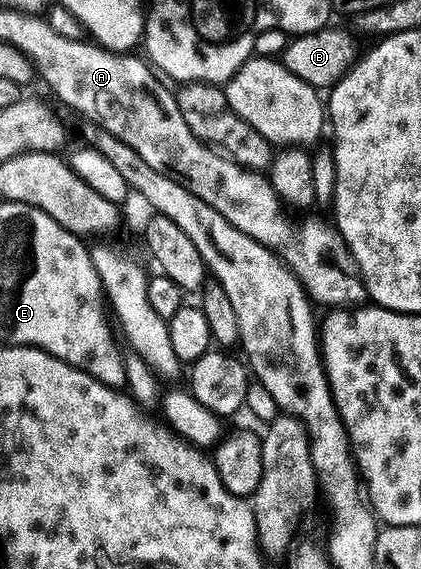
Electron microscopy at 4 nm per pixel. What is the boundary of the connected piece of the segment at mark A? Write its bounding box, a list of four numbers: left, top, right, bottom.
[19,19,366,306]

